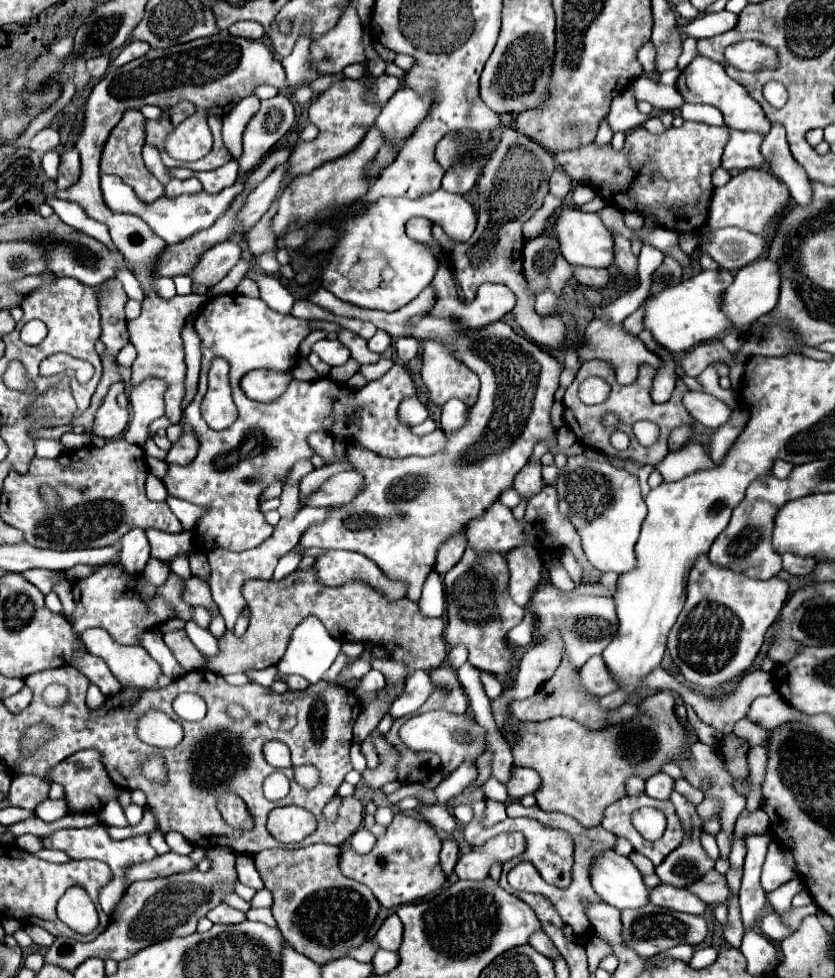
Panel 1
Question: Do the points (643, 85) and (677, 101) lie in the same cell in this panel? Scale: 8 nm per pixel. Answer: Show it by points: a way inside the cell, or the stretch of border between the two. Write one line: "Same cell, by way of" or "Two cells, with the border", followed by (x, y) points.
Same cell, by way of (660, 96)

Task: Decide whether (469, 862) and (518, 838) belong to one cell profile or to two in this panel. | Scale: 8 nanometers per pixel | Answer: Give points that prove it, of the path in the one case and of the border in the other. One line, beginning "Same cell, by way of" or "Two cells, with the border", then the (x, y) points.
Same cell, by way of (512, 852)

